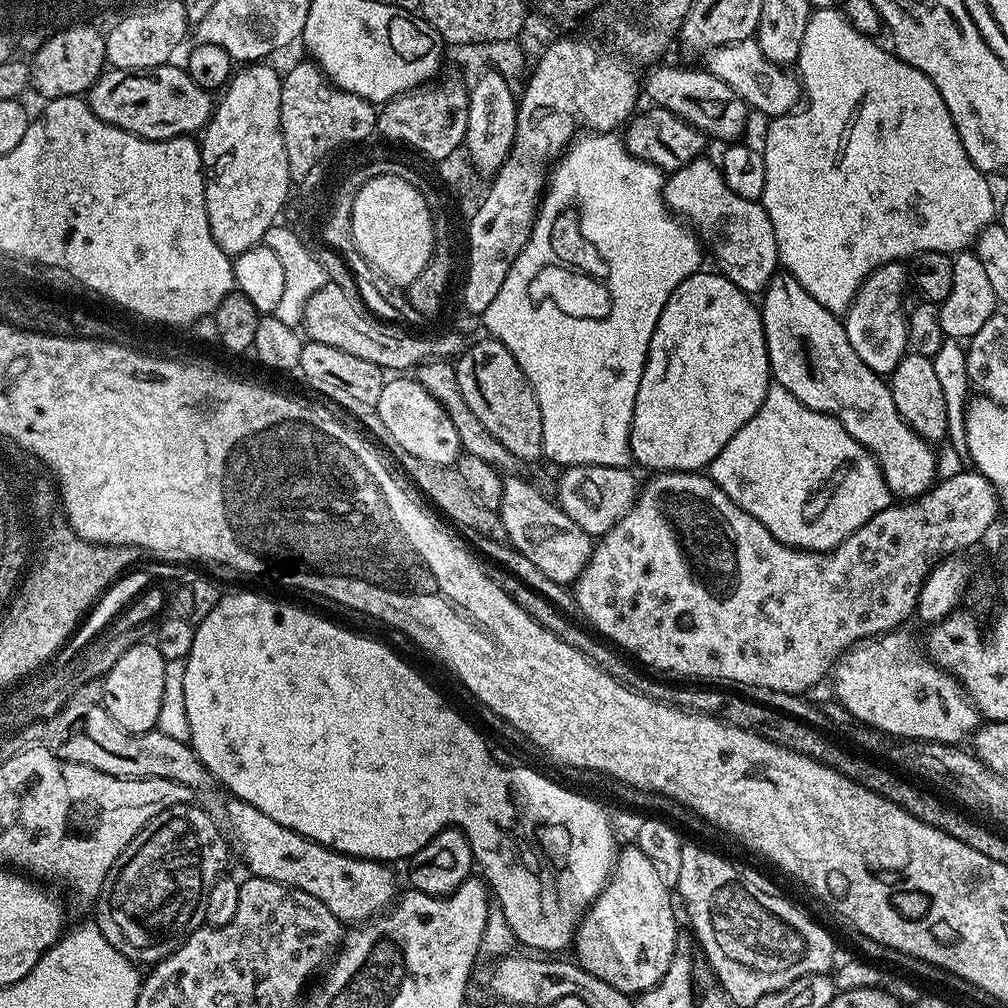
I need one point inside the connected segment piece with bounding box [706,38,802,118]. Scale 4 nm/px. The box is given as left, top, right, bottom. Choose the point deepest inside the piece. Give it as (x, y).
(764, 85)

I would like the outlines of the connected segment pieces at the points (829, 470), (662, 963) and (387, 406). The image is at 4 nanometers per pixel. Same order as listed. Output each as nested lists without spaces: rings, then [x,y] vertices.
[[[777,383],[769,387],[754,418],[722,446],[710,466],[710,475],[778,542],[806,552],[832,551],[894,500],[878,462],[850,436],[842,422],[804,406]]]
[[[635,846],[621,847],[616,858],[616,871],[600,897],[592,903],[580,924],[574,937],[575,959],[581,968],[590,974],[602,978],[602,982],[610,982],[618,990],[629,994],[639,994],[650,990],[670,970],[670,962],[676,953],[676,912],[672,909],[673,893],[658,878],[650,858],[642,854]]]
[[[400,374],[395,378],[385,379],[382,395],[378,397],[378,402],[374,405],[374,415],[382,422],[382,426],[386,426],[388,440],[396,443],[400,452],[414,454],[414,458],[422,458],[422,462],[449,466],[455,465],[462,455],[458,430],[454,428],[454,422],[450,422],[450,414],[446,414],[438,398],[434,398],[434,394],[430,394],[430,390],[426,390],[411,375]]]

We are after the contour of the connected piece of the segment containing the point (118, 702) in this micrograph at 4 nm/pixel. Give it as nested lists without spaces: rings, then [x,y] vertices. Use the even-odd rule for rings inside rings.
[[[155,643],[136,644],[128,648],[112,664],[112,669],[107,669],[104,681],[103,707],[128,732],[150,732],[156,728],[158,710],[162,710],[162,690],[166,686],[166,666],[162,654],[156,649]]]

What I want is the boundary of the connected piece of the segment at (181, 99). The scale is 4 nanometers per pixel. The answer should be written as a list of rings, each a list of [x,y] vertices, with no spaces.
[[[169,62],[142,70],[109,67],[86,93],[90,110],[102,122],[133,132],[144,140],[169,140],[199,133],[212,119],[214,100],[192,81],[183,67],[174,65]]]

